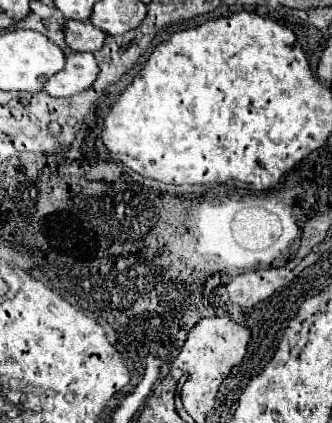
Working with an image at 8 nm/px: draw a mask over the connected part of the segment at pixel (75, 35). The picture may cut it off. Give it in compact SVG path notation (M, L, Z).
M68 20L64 24L64 40L74 52L96 52L98 46L102 46L106 34L102 30L96 30L96 26L90 26L90 22L78 22Z

